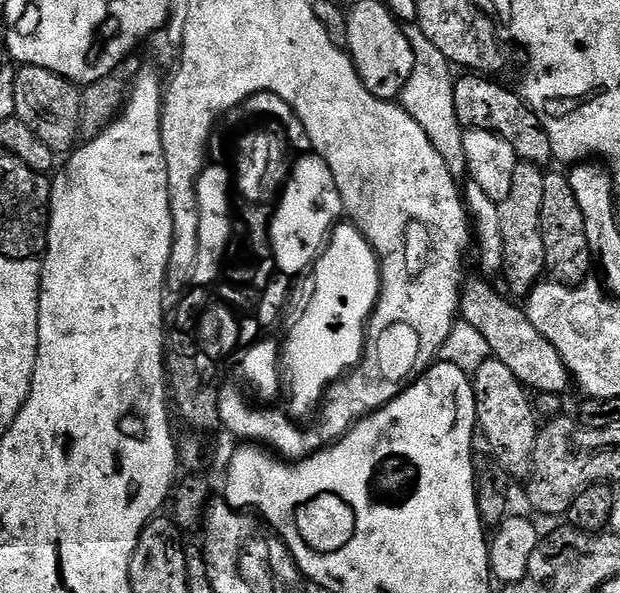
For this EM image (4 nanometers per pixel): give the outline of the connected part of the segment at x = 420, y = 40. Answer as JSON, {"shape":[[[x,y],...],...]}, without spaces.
{"shape":[[[410,25],[406,29],[413,46],[415,64],[413,74],[406,83],[405,90],[399,97],[399,102],[414,120],[426,130],[430,140],[437,146],[439,152],[447,160],[447,165],[452,173],[461,176],[466,173],[467,159],[464,152],[464,128],[456,112],[456,75],[453,66],[442,54],[433,42],[424,34],[423,29],[418,25]]]}

